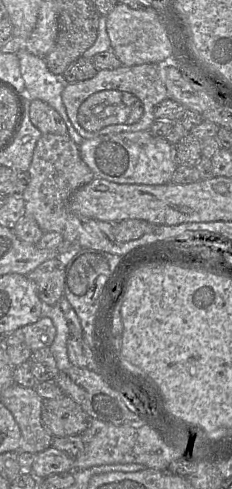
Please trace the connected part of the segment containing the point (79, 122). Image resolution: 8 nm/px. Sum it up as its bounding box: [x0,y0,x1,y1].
[62,64,167,140]

